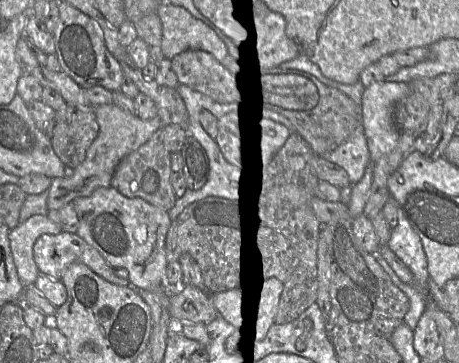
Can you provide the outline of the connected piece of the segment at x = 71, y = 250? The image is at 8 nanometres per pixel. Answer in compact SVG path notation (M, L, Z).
M61 232L58 235L44 234L40 236L34 244L33 248L34 260L41 273L53 280L61 280L65 269L72 263L83 263L94 273L107 280L110 283L119 286L135 286L128 280L128 271L126 269L114 269L111 267L103 256L81 237L75 234Z

